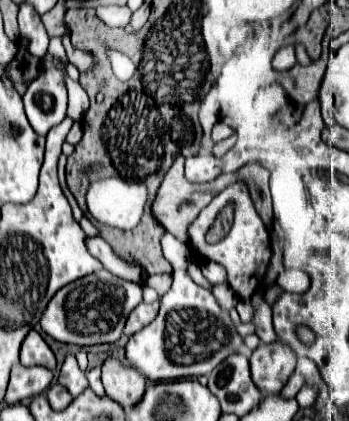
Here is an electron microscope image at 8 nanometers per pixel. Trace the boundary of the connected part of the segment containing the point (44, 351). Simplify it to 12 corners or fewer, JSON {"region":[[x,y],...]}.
{"region":[[36,330],[20,350],[20,364],[54,370],[56,358]]}

